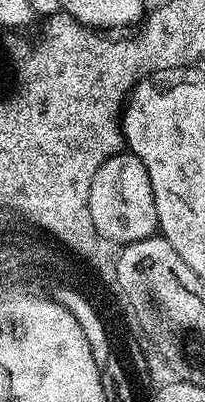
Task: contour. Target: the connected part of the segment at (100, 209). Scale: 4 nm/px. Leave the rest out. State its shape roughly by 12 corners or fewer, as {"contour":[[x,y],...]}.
{"contour":[[134,154],[105,161],[89,188],[107,241],[158,230],[151,178]]}

